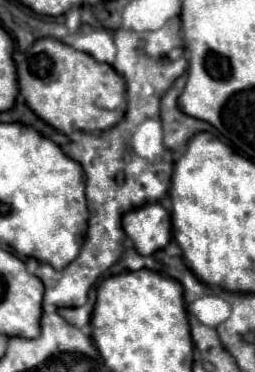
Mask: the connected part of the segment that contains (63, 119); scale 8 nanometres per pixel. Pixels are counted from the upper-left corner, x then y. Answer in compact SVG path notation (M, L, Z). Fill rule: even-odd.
M39 38L31 44L17 66L17 80L29 108L63 134L113 128L127 110L125 82L117 70L55 38Z

